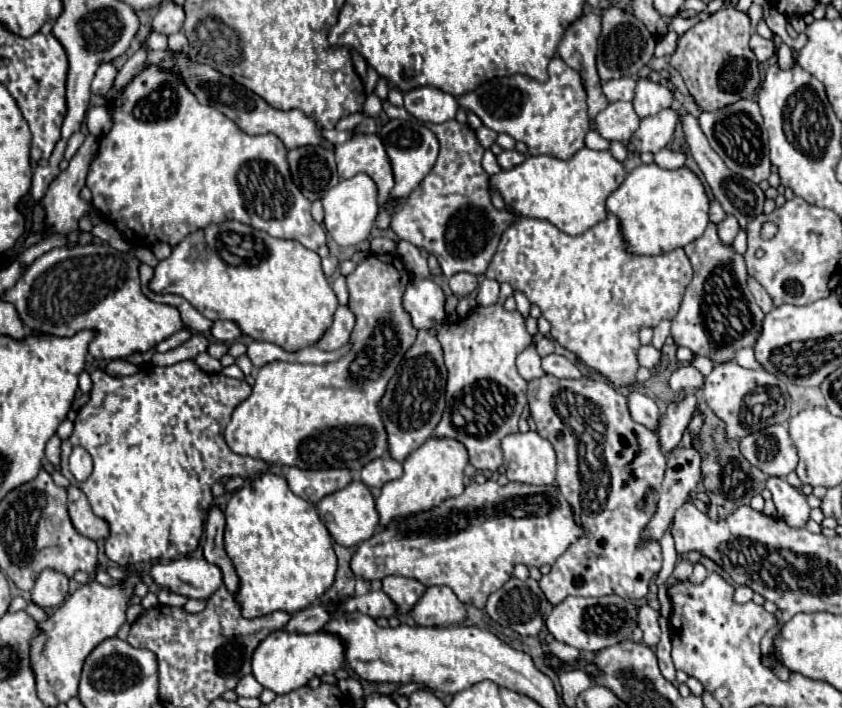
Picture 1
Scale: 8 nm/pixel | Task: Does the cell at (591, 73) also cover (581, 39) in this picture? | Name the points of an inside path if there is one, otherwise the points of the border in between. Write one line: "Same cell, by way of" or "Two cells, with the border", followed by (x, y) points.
Same cell, by way of (587, 56)

